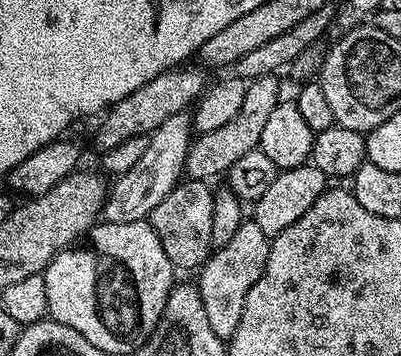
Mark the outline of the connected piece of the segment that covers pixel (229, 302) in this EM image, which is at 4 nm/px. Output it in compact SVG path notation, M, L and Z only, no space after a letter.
M243 220L235 236L231 236L227 244L216 247L196 275L198 278L195 279L195 285L203 300L203 312L207 312L207 324L211 324L211 332L215 332L215 336L222 340L232 338L235 328L239 328L239 316L243 316L243 300L247 292L251 292L251 284L255 284L255 280L263 276L263 268L267 268L270 241L260 230L259 224Z

